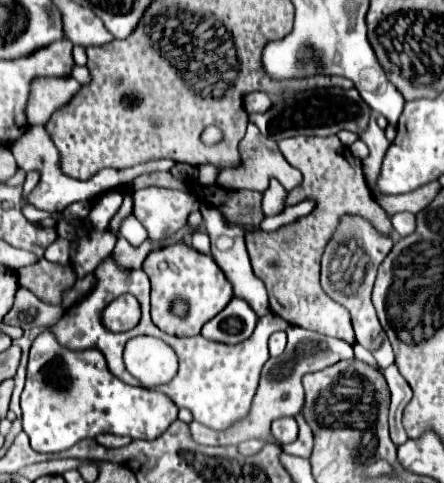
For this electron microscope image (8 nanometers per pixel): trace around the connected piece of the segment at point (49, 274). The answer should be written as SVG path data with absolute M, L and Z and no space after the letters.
M38 260L16 274L18 284L34 292L46 304L62 304L64 292L76 282L72 266L58 266L48 260Z

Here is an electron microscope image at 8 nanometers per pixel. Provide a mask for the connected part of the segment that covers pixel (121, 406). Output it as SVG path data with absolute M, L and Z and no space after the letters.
M32 344L26 386L20 396L22 424L30 438L30 446L42 454L58 454L72 448L80 440L96 438L98 434L116 434L142 440L158 438L170 422L176 420L176 404L162 392L152 392L146 388L134 388L110 374L106 360L100 350L68 350L60 344Z

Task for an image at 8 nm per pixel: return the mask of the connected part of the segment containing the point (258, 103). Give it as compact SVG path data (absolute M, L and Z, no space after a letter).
M252 92L252 94L248 94L246 100L244 100L244 104L246 104L248 112L262 112L262 110L268 110L272 106L268 94L264 94L264 92Z

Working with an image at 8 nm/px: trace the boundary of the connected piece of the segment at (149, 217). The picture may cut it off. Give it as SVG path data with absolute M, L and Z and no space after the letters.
M142 188L134 192L134 214L148 230L148 238L162 240L178 232L200 200L186 190L176 188Z

